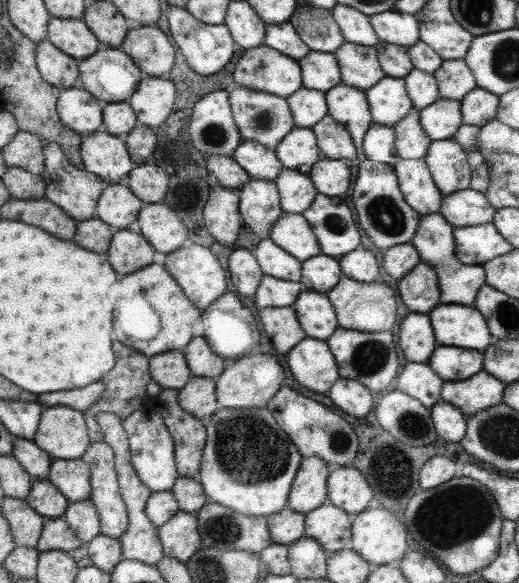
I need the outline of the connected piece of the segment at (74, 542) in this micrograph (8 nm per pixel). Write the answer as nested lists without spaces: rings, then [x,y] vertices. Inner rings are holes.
[[[62,518],[45,519],[36,544],[37,551],[59,550],[69,553],[79,546],[83,546],[82,542],[75,537]]]

